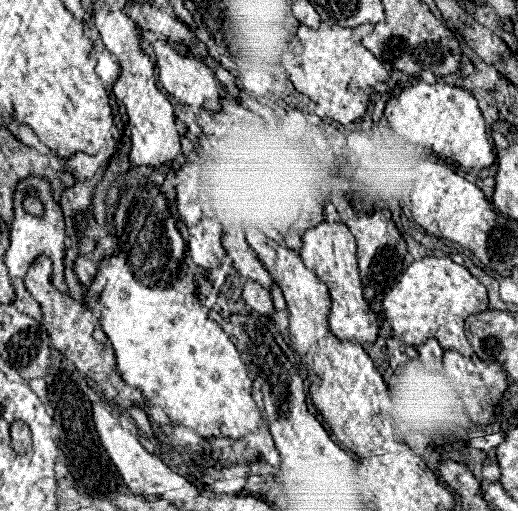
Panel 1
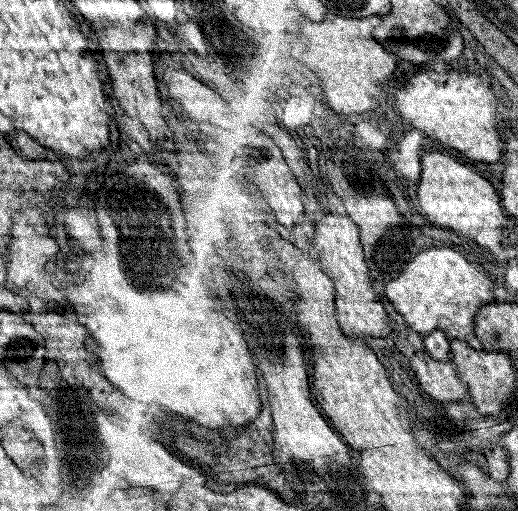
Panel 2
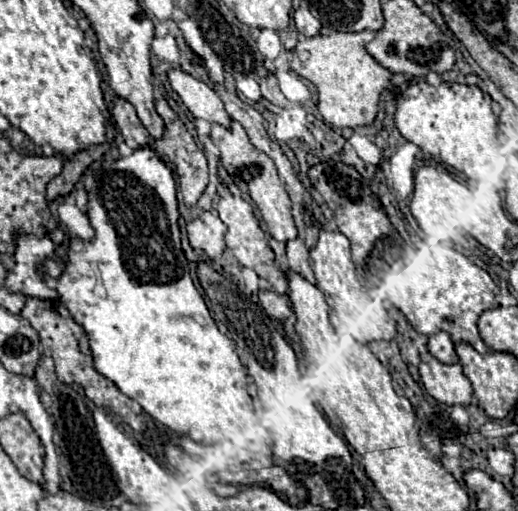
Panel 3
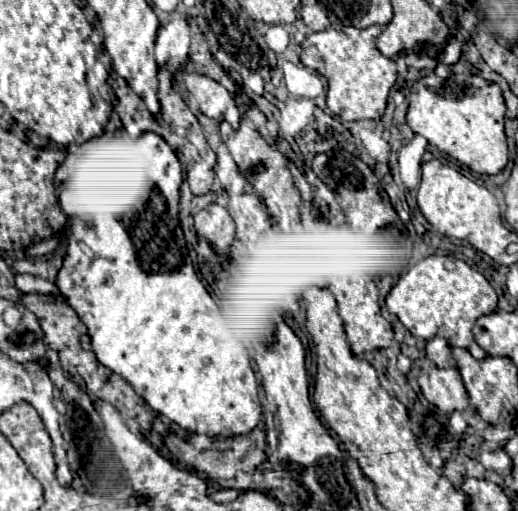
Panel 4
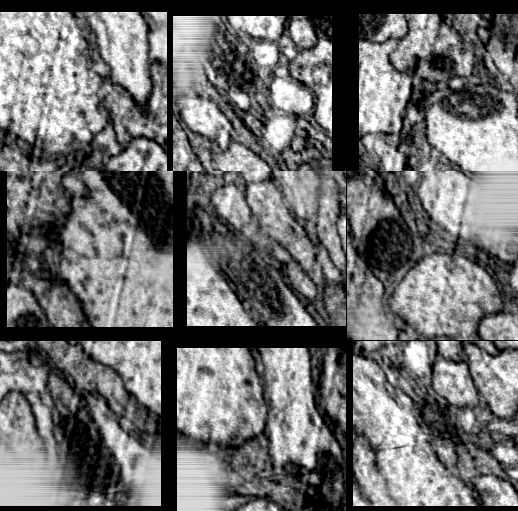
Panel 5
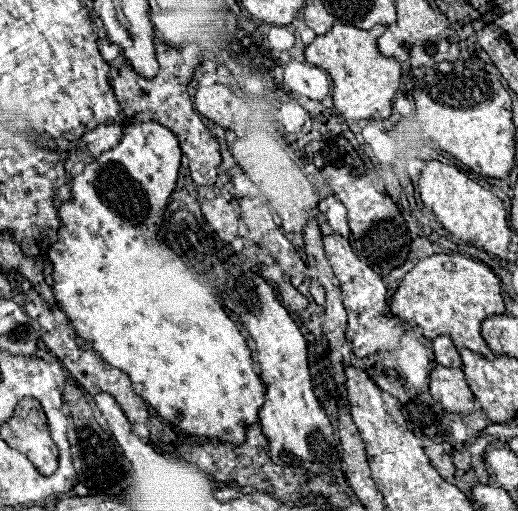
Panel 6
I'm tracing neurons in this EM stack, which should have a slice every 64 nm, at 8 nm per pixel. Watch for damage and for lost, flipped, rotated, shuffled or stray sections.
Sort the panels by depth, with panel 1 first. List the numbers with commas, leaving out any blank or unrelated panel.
1, 2, 3, 4, 5, 6

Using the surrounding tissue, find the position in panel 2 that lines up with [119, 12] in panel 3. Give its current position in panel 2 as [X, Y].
[122, 15]

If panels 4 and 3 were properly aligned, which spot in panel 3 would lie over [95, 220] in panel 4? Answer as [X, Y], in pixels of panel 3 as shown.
[89, 225]

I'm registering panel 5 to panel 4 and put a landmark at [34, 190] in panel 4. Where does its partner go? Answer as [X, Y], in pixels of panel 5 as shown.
[40, 176]

